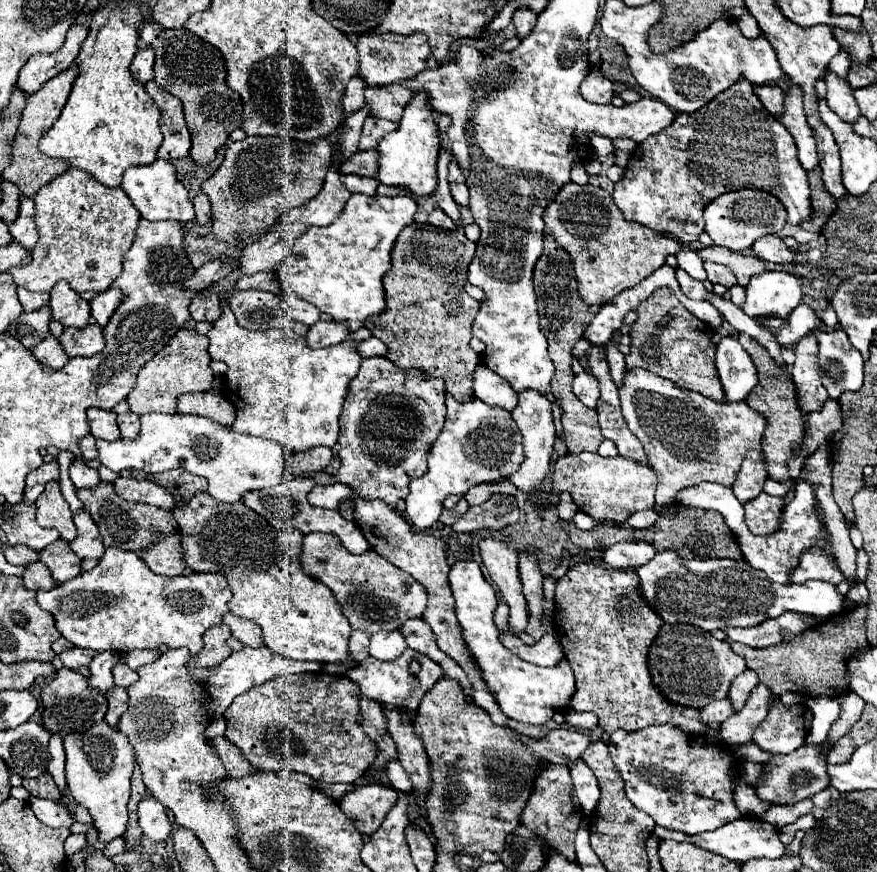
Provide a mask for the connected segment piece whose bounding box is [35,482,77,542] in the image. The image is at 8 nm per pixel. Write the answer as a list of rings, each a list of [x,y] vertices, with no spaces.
[[[49,482],[45,492],[35,500],[37,506],[37,524],[43,528],[59,530],[61,538],[71,542],[77,536],[77,528],[73,524],[73,514],[69,510],[67,500],[61,496],[59,482]]]

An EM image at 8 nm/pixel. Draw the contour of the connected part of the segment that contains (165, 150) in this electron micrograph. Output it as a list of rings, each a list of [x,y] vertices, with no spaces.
[[[155,80],[145,84],[147,92],[153,96],[155,104],[161,110],[161,132],[163,132],[163,144],[157,150],[157,158],[163,160],[177,160],[185,158],[191,150],[191,134],[187,130],[185,118],[183,118],[183,104],[179,98],[163,90]]]

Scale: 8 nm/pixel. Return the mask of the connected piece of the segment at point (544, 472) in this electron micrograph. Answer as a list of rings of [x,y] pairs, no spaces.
[[[527,390],[527,394],[519,396],[517,408],[511,412],[513,420],[517,422],[521,434],[523,434],[523,450],[525,450],[525,460],[519,466],[515,474],[509,476],[509,480],[517,486],[517,490],[525,492],[527,496],[539,496],[541,494],[541,484],[549,476],[551,468],[551,454],[553,454],[553,442],[557,438],[555,434],[555,422],[551,414],[551,402],[543,398],[541,394],[535,394],[535,390]]]

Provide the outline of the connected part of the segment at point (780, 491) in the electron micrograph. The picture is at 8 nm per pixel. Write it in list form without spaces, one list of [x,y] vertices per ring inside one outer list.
[[[767,480],[765,486],[763,486],[763,492],[785,498],[787,492],[789,492],[789,488],[795,488],[795,484],[797,484],[795,480],[793,480],[793,482],[787,482],[787,484],[781,484],[781,482],[775,482],[775,480]]]

